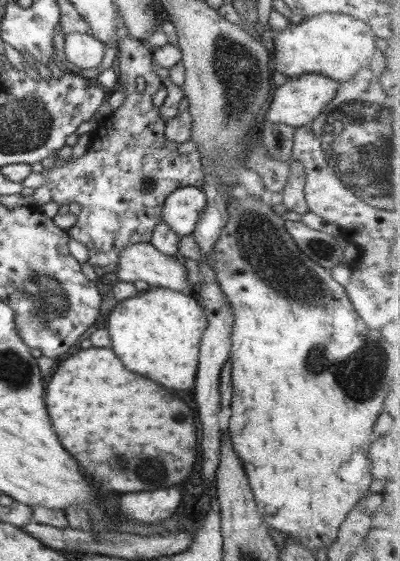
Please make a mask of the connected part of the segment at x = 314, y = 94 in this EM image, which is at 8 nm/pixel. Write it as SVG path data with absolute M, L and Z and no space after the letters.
M304 74L275 89L274 98L265 115L266 123L281 123L289 127L303 128L311 124L337 96L339 82L318 74Z

